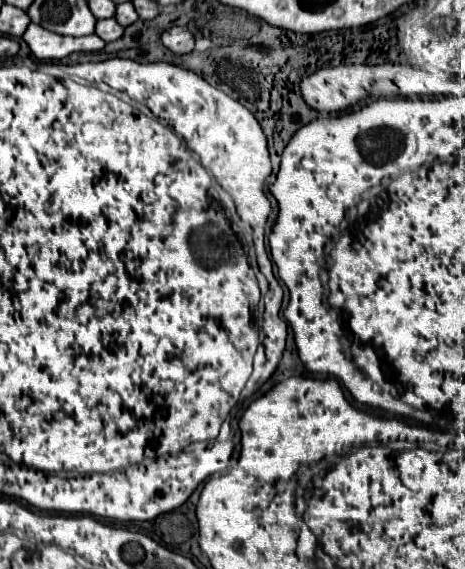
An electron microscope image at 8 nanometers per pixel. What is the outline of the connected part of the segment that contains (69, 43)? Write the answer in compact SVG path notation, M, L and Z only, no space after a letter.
M29 25L21 39L27 43L31 53L41 61L59 61L75 51L99 51L105 47L105 41L101 41L95 35L65 37L51 33L39 25Z

